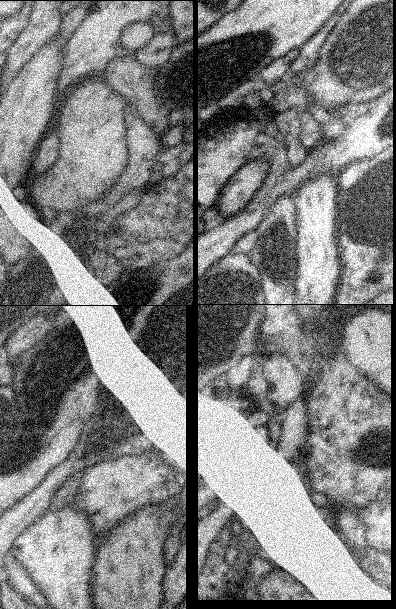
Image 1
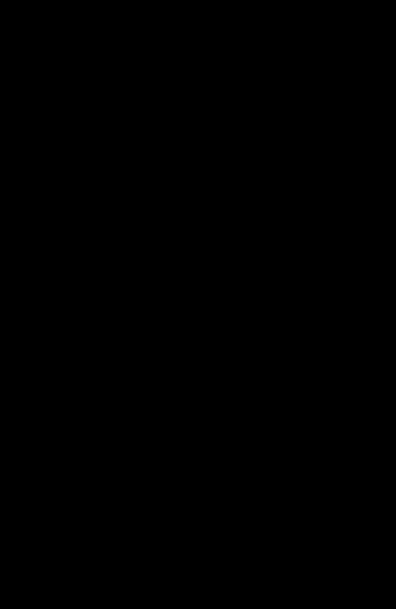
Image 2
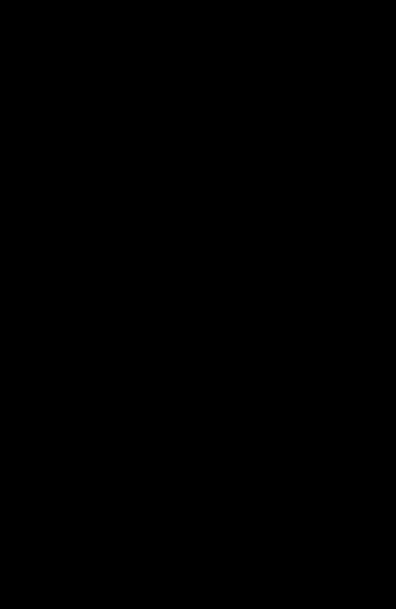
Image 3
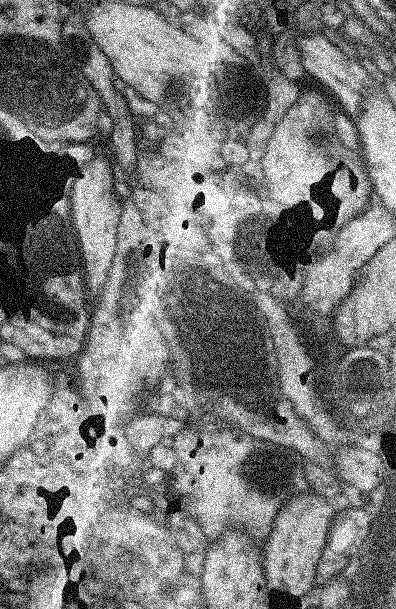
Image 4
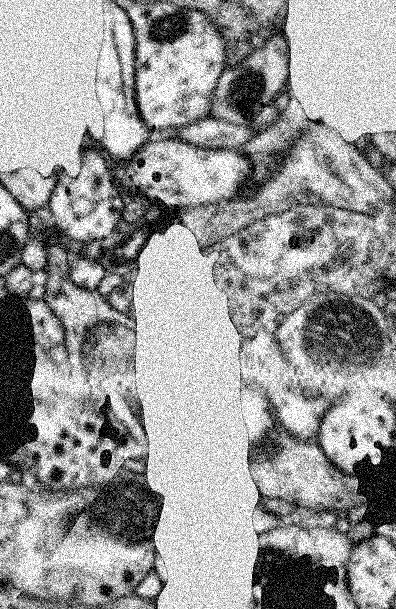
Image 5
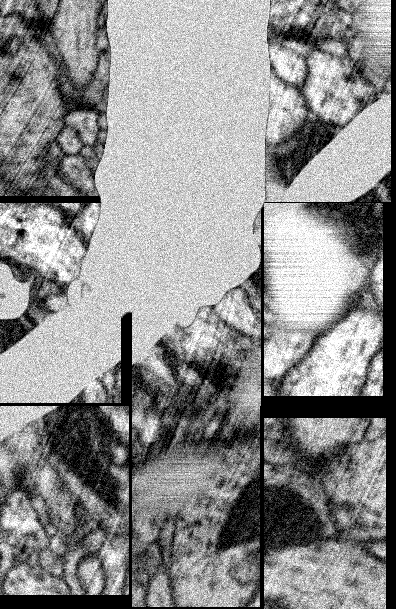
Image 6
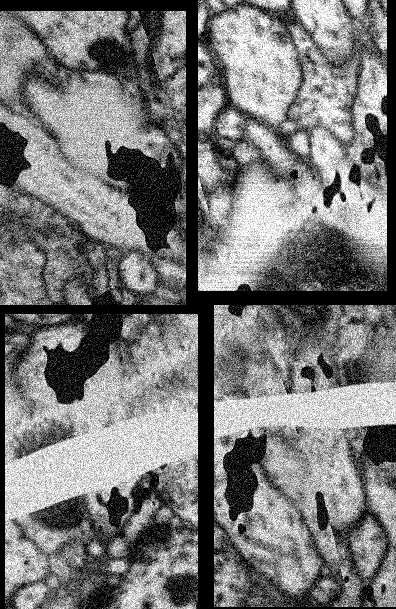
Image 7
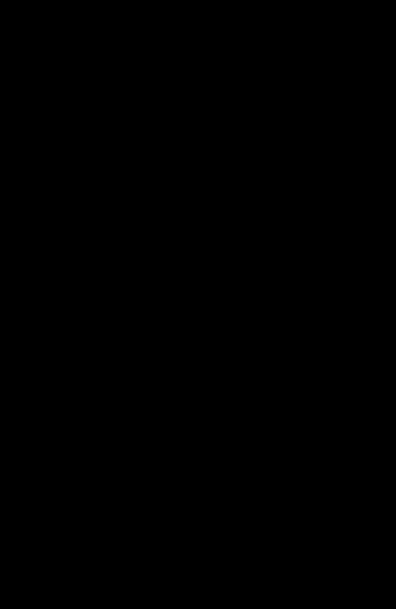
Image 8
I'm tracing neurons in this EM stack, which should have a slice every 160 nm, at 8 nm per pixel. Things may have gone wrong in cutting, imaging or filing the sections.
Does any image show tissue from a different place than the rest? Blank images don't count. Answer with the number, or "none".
5

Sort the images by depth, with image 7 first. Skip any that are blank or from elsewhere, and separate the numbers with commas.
7, 1, 4, 6

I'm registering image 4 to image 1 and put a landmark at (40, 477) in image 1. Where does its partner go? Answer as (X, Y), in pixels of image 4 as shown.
(316, 440)

